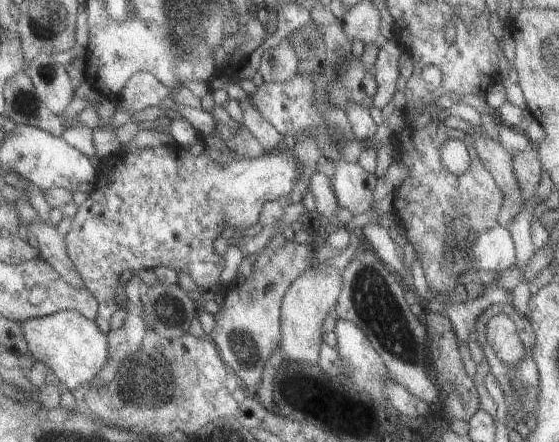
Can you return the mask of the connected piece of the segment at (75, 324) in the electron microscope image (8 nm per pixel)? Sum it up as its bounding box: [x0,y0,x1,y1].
[22,310,108,389]

